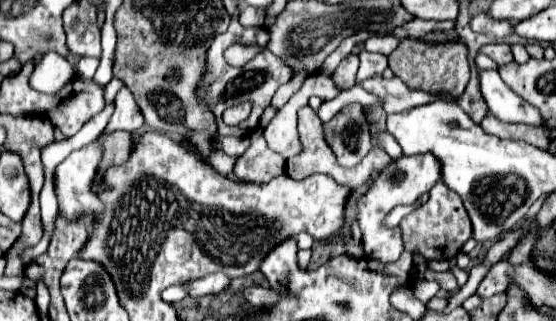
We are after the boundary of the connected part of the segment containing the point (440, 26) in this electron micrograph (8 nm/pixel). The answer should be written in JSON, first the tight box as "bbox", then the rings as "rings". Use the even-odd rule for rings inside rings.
{"bbox":[387,19,455,39],"rings":[[[411,19],[409,23],[401,25],[399,29],[393,29],[389,31],[387,35],[395,35],[399,39],[405,39],[405,37],[423,37],[427,35],[429,31],[445,31],[445,33],[451,33],[455,31],[455,21],[423,21],[423,19]]]}

